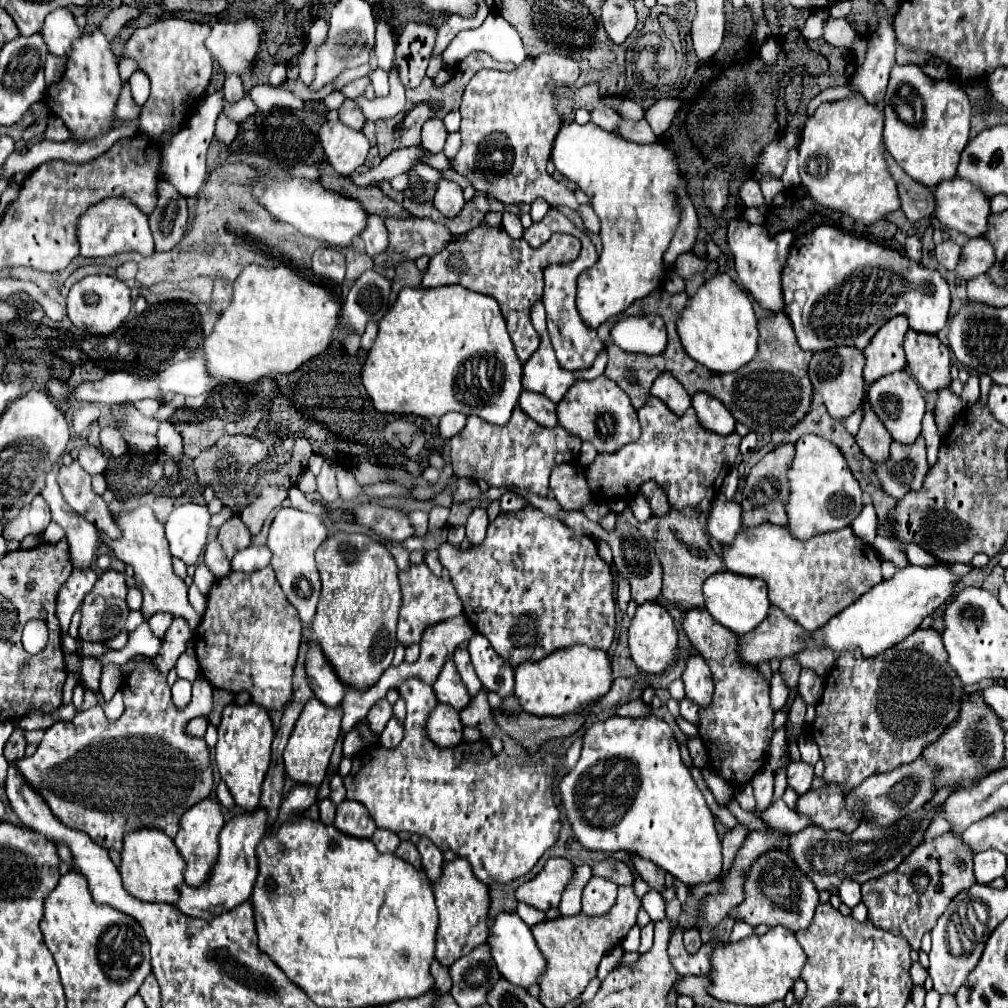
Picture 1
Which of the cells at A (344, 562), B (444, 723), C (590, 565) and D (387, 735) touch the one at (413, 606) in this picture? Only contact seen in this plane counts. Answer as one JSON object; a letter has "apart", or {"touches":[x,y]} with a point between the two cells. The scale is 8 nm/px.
{"A":{"touches":[400,607]},"B":"apart","C":{"touches":[458,595]},"D":"apart"}

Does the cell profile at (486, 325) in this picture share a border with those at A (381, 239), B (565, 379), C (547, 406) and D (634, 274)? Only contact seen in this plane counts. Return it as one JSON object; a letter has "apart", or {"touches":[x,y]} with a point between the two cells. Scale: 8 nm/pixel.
{"A":"apart","B":{"touches":[521,376]},"C":{"touches":[519,397]},"D":"apart"}

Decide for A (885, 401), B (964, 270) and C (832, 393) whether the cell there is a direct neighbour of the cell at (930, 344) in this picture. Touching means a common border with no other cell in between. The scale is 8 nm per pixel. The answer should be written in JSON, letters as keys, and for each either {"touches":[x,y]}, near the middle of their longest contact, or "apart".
{"A":{"touches":[914,379]},"B":"apart","C":"apart"}

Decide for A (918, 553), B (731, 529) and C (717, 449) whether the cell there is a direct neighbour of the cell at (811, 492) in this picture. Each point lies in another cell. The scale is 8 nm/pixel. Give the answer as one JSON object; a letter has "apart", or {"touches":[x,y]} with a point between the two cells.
{"A":"apart","B":"apart","C":"apart"}

